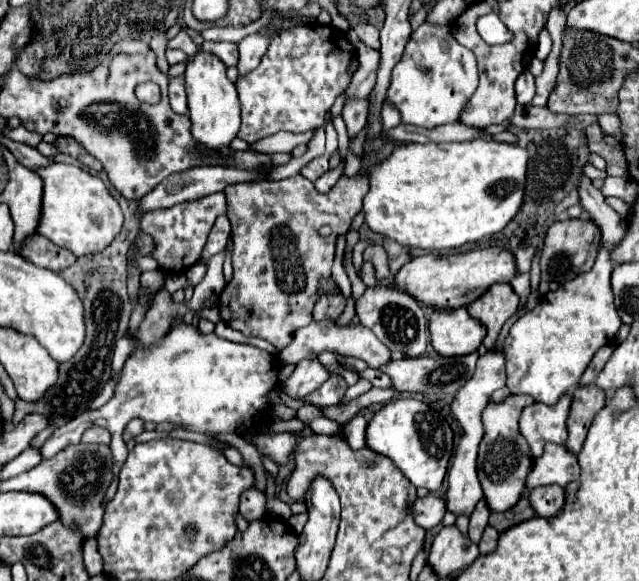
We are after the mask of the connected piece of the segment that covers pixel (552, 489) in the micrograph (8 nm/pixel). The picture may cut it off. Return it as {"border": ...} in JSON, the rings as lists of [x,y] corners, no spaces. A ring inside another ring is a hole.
{"border":[[[548,485],[548,487],[536,487],[528,495],[536,515],[540,517],[552,517],[558,513],[564,505],[564,489],[558,485]]]}

